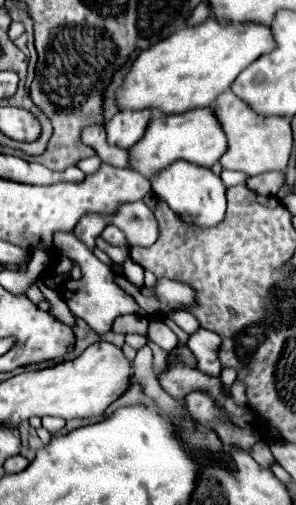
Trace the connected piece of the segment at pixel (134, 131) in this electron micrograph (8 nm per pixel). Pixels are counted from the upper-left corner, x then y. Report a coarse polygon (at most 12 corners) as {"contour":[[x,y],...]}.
{"contour":[[121,110],[105,126],[121,148],[143,138],[155,110]]}

